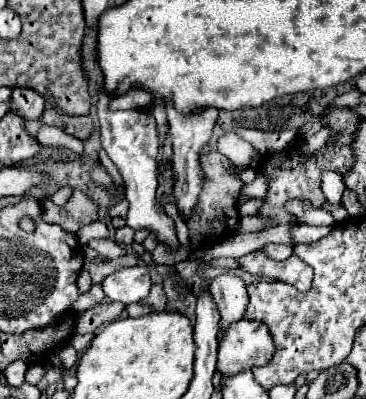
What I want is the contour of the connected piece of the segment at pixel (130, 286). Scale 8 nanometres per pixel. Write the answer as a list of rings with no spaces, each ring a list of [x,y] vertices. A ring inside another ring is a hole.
[[[134,265],[108,275],[102,281],[102,291],[108,299],[130,305],[144,301],[150,291],[150,285],[150,271],[144,265]]]

